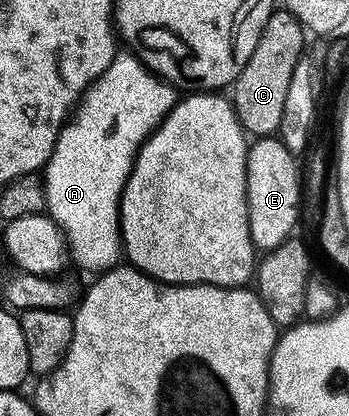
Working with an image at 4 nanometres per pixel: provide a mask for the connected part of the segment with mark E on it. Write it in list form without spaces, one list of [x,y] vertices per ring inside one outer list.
[[[279,137],[255,139],[248,148],[246,184],[248,185],[248,223],[252,244],[260,252],[278,248],[278,244],[293,237],[295,230],[292,229],[298,226],[302,170],[298,165],[297,155],[290,153]]]

